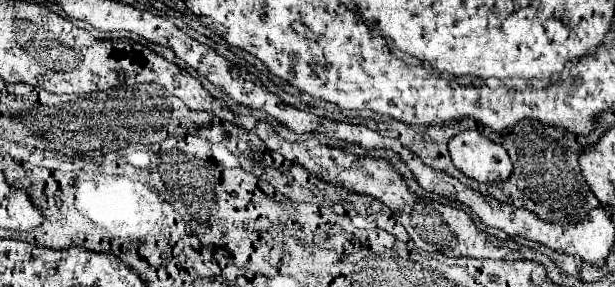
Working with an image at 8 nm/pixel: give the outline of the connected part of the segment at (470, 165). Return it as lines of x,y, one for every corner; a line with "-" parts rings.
462,131
454,139
450,139
450,155
454,167
464,173
470,179
476,179
478,183
504,183
512,175
512,161
504,147
494,145
490,139
480,135
478,131

